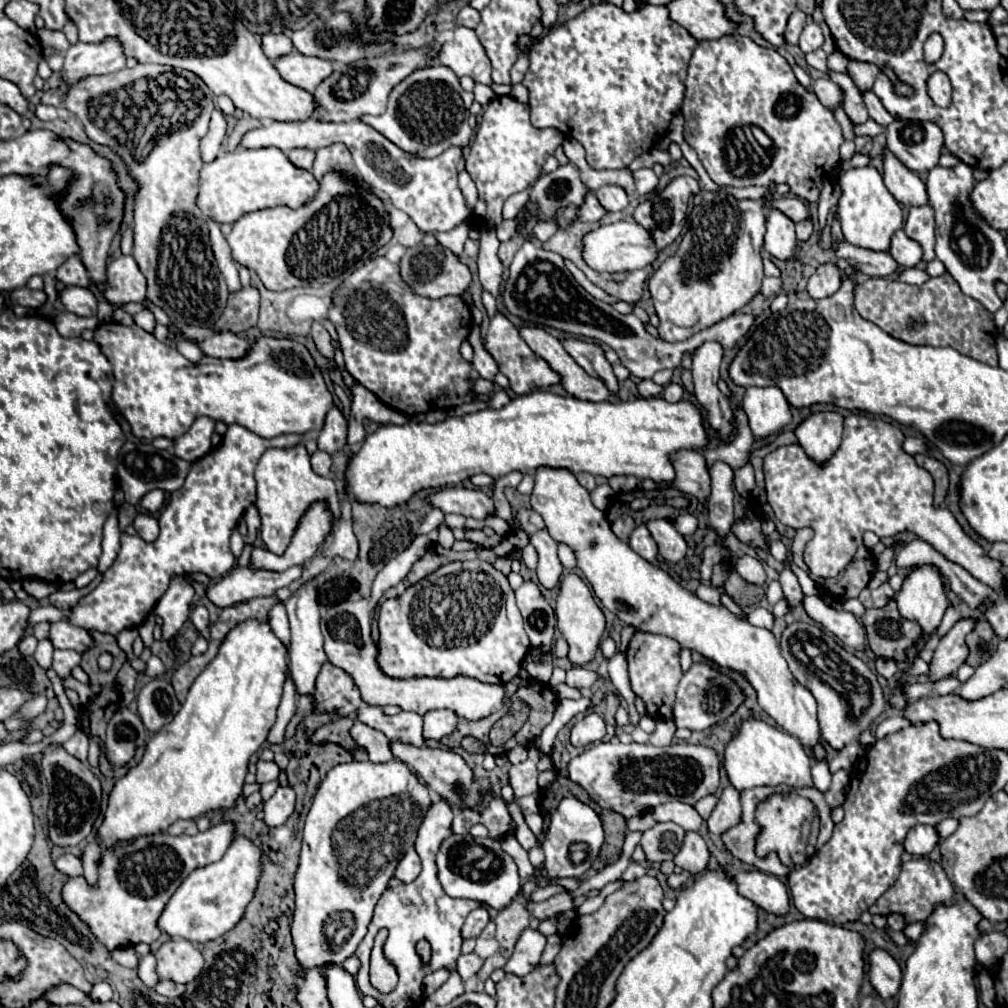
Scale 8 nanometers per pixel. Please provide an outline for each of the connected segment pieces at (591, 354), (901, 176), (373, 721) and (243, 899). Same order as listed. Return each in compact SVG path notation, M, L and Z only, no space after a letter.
M564 338L560 342L578 366L582 366L590 376L602 378L604 384L608 384L608 388L612 388L612 392L618 392L618 380L616 380L612 366L606 360L604 350L598 342L580 340L580 338Z
M886 152L884 158L884 182L892 196L906 208L920 208L928 204L924 182L914 172L904 168L904 164L900 164L892 152Z
M364 704L364 708L358 708L352 714L352 718L384 732L390 742L402 742L416 748L426 746L422 734L423 718L416 716L414 712L400 712L396 716L386 716L382 714L382 708Z
M236 838L230 848L226 850L226 854L222 856L222 860L196 868L182 884L180 888L174 892L174 896L170 898L170 902L166 904L164 912L158 918L158 928L166 934L170 934L172 938L184 938L190 942L210 942L220 938L222 934L226 934L242 916L244 908L248 906L248 902L254 896L254 888L258 884L258 876L260 876L260 850L248 840L248 838Z

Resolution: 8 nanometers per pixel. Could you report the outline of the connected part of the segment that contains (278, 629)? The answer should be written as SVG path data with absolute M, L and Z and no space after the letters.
M278 602L272 606L272 610L268 612L270 618L270 626L276 632L276 636L280 636L280 640L284 640L284 644L288 646L290 640L290 628L288 628L288 616L286 616L286 608Z

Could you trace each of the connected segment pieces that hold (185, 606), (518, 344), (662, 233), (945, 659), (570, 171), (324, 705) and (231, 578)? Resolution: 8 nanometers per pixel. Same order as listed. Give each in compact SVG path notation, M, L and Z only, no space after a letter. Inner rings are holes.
M174 576L168 592L158 600L158 604L156 604L156 608L154 608L154 614L158 614L158 616L164 620L164 624L162 624L162 640L164 640L164 642L176 638L178 630L180 630L180 628L184 626L184 622L188 620L192 596L194 596L194 588L188 584L188 580L186 580L184 576Z
M496 312L496 316L490 320L490 328L486 332L486 342L484 342L484 348L490 352L490 356L496 360L498 368L502 374L508 376L510 380L510 388L516 392L516 394L528 394L528 392L534 392L538 388L548 388L548 386L554 386L554 384L562 384L562 378L556 370L550 368L550 364L536 356L528 344L524 340L520 340L520 334L518 334L518 328L502 314L502 312Z
M678 176L674 178L664 190L660 190L660 194L656 194L654 198L648 198L644 202L638 204L638 208L634 210L634 220L650 232L652 236L652 242L658 250L664 250L668 248L682 232L682 226L686 222L686 208L688 208L688 200L692 196L696 196L700 192L700 186L694 178L690 176Z
M962 618L940 640L938 648L934 650L934 658L930 662L930 672L928 672L930 682L938 682L956 674L956 670L966 662L968 646L964 638L972 628L974 628L974 618Z
M574 164L558 166L554 172L542 176L532 186L530 198L536 200L542 208L540 218L548 220L556 210L562 210L562 216L568 220L576 218L576 206L584 200L586 186L580 182L578 170Z
M330 662L324 664L316 680L316 702L312 702L310 696L296 696L296 700L298 700L298 712L286 728L286 736L294 734L300 718L306 714L332 712L332 710L352 714L362 704L360 692L356 692L356 684L352 684L352 678L346 672L340 672L340 668L332 666Z
M250 564L236 566L222 580L206 588L206 598L216 606L226 608L230 604L244 602L256 596L272 596L276 588L290 586L300 576L302 576L300 566L292 566L284 572L260 570L260 568L252 568Z

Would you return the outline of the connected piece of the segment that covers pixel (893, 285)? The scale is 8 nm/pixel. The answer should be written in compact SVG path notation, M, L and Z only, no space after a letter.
M946 272L920 286L900 284L894 278L868 278L856 286L854 306L858 314L896 340L912 346L950 346L978 362L998 366L994 316L978 300L966 298L956 280Z

